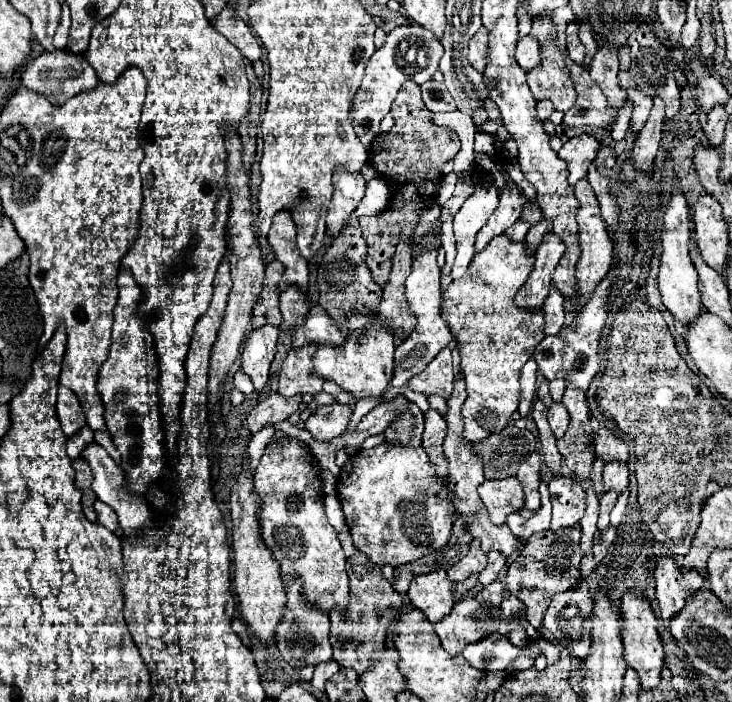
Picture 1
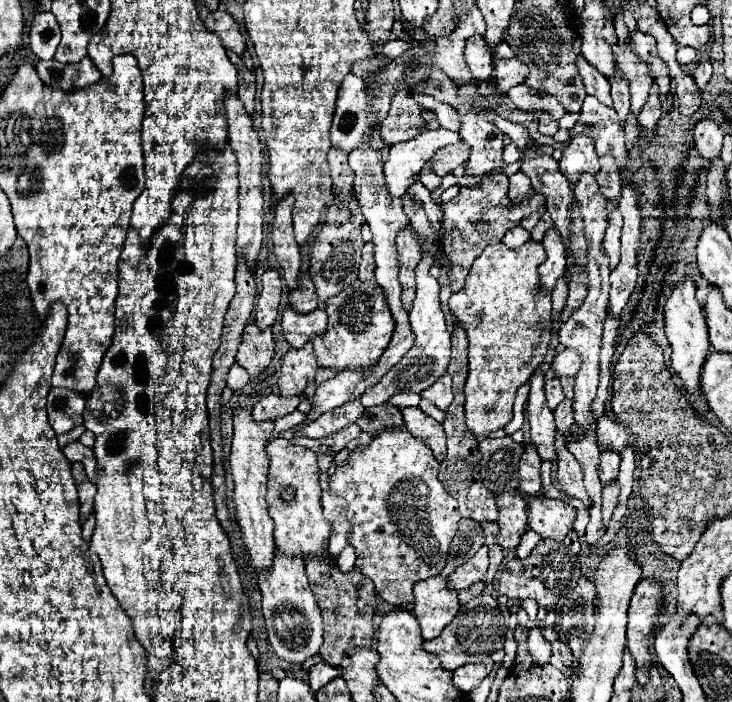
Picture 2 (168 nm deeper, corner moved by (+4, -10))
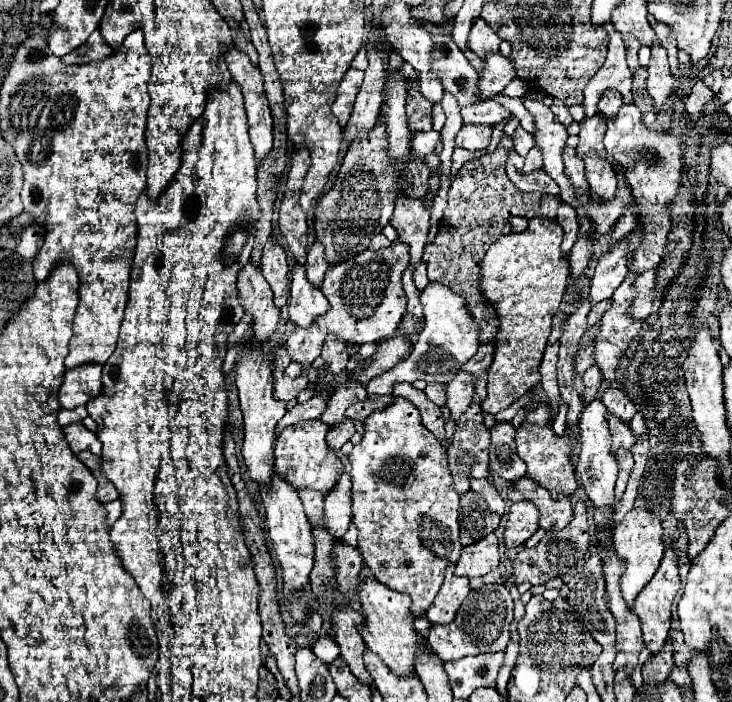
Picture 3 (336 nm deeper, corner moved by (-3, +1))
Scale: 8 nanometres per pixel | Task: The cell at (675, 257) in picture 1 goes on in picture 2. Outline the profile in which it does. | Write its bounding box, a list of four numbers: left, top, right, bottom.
[664,275,710,393]

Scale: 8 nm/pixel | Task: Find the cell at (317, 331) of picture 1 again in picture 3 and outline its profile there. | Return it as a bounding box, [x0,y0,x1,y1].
[291,264,329,326]

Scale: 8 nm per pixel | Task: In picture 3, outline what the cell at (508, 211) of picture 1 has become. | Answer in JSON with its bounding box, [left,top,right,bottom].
[525,146,543,172]

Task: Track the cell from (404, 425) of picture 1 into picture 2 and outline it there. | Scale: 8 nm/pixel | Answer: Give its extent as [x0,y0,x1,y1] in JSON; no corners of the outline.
[358,405,406,435]

